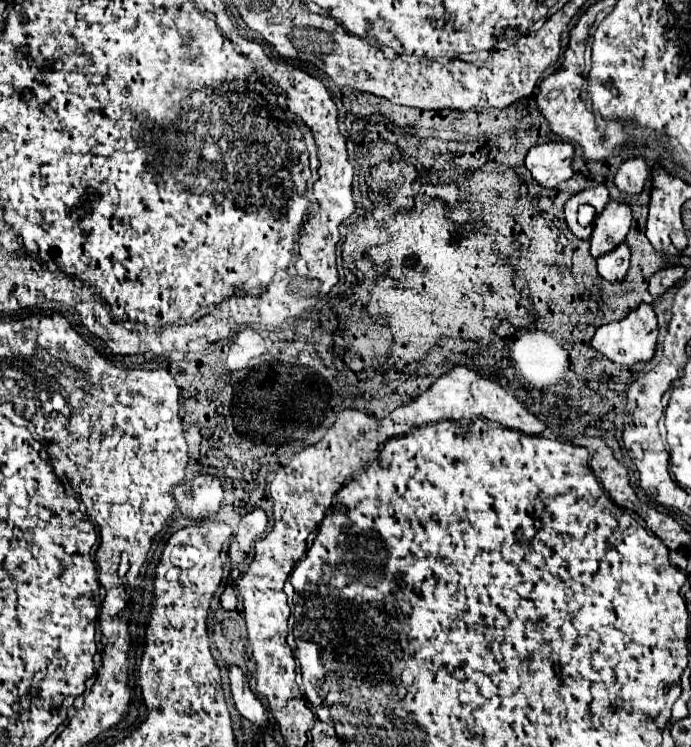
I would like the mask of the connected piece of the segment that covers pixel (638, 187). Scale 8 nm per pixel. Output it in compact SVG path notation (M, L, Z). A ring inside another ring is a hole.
M629 159L619 167L619 171L615 175L615 185L617 185L619 193L623 193L627 197L637 197L637 195L641 195L647 179L649 179L649 173L647 173L645 161Z

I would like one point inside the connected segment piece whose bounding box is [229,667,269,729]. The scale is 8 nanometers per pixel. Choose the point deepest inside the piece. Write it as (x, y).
(250, 707)

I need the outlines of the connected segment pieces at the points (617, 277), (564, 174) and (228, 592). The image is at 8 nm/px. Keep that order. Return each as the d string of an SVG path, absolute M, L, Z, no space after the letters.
M621 243L611 253L605 253L597 259L597 271L599 275L609 283L619 283L627 275L629 269L629 247Z
M565 141L535 145L533 149L529 149L525 157L525 165L531 171L533 179L547 189L557 187L559 183L575 175L571 161L573 161L573 145Z
M227 585L223 595L221 595L221 607L231 611L231 609L235 609L235 605L237 605L237 597L235 591L233 591L233 585Z

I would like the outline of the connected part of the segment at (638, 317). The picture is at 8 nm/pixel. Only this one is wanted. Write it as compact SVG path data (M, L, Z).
M641 303L625 319L615 321L615 323L609 323L609 325L601 325L595 331L593 339L591 339L591 347L595 351L603 353L603 357L607 357L613 363L619 363L619 365L635 365L639 361L649 361L653 357L655 339L657 339L657 317L655 317L651 305Z

